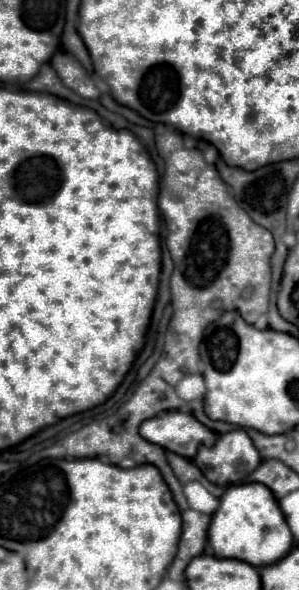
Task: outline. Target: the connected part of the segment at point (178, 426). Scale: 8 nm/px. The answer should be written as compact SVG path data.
M173 410L167 414L159 414L141 424L139 434L161 448L175 452L183 458L193 458L199 446L213 446L217 434L197 422L191 414Z

